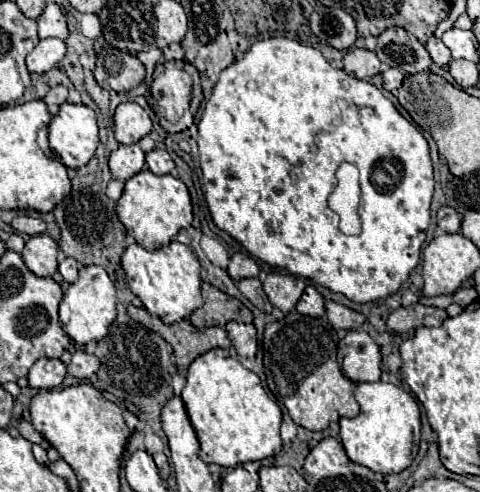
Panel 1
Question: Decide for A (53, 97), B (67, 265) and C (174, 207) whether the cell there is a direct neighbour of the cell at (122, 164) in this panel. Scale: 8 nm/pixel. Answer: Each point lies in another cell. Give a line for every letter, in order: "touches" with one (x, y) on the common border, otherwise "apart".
A: apart
B: apart
C: touches (135, 174)

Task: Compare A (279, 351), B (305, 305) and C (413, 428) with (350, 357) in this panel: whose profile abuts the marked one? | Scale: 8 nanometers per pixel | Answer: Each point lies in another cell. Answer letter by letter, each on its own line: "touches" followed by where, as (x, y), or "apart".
A: touches (340, 366)
B: apart
C: touches (369, 381)

